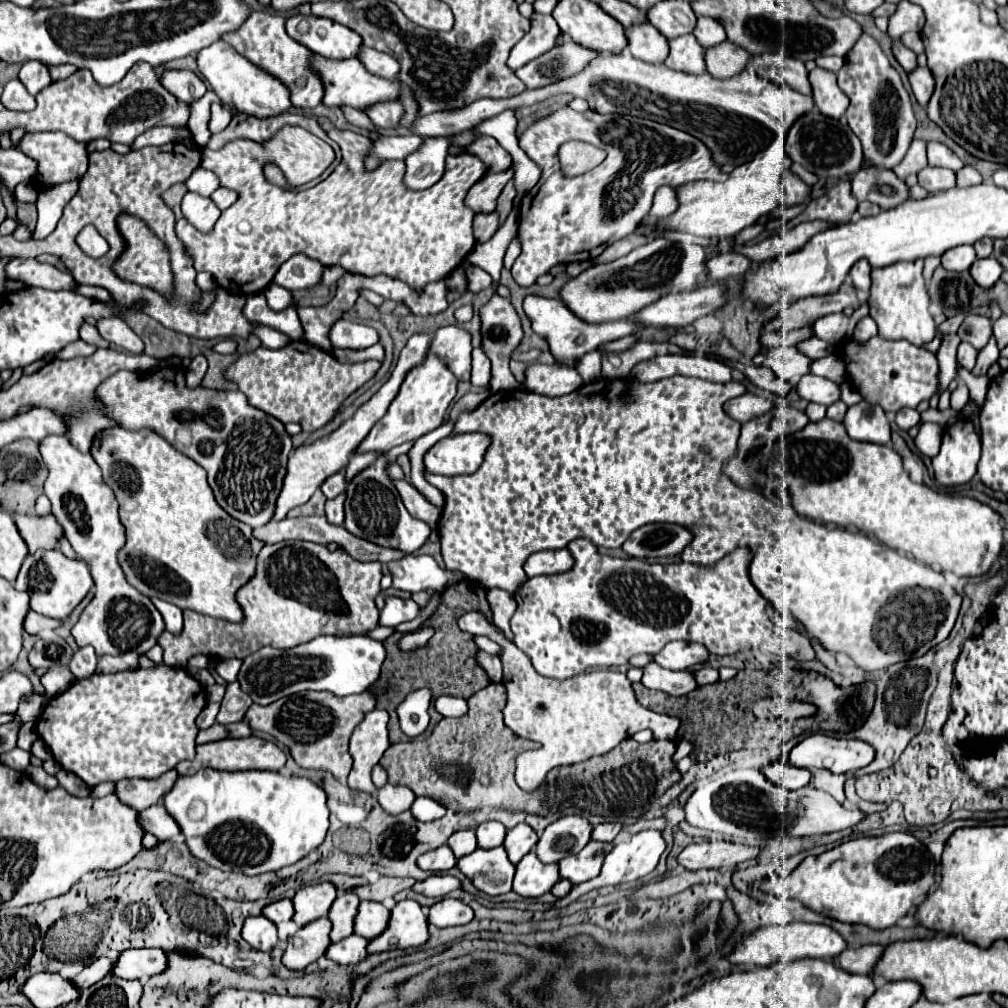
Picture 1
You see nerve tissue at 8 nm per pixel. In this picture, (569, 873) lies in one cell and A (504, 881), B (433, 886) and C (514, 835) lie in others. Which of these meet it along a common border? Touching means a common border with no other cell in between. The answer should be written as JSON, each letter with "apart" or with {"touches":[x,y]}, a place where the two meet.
{"A":"apart","B":"apart","C":"apart"}

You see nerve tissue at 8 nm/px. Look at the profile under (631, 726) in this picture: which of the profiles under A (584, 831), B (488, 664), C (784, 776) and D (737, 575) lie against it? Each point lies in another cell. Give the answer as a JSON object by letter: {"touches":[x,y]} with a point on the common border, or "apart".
{"A":"apart","B":{"touches":[503,669]},"C":"apart","D":{"touches":[556,677]}}

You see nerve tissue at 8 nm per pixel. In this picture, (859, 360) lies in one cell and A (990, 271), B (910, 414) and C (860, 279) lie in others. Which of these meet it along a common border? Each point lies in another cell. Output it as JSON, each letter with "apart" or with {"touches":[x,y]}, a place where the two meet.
{"A":"apart","B":{"touches":[905,407]},"C":"apart"}

